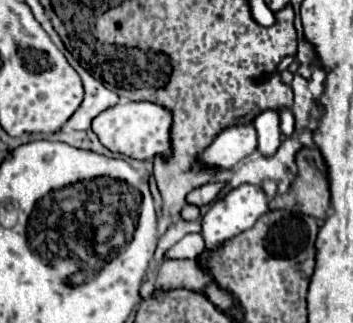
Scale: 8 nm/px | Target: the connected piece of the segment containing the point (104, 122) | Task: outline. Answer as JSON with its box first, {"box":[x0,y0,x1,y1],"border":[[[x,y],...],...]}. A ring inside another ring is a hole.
{"box":[91,102,171,160],"border":[[[119,102],[99,116],[93,118],[91,126],[93,132],[99,136],[101,144],[109,150],[121,152],[125,156],[137,160],[153,160],[155,156],[169,156],[171,154],[171,110],[163,108],[153,102]]]}

